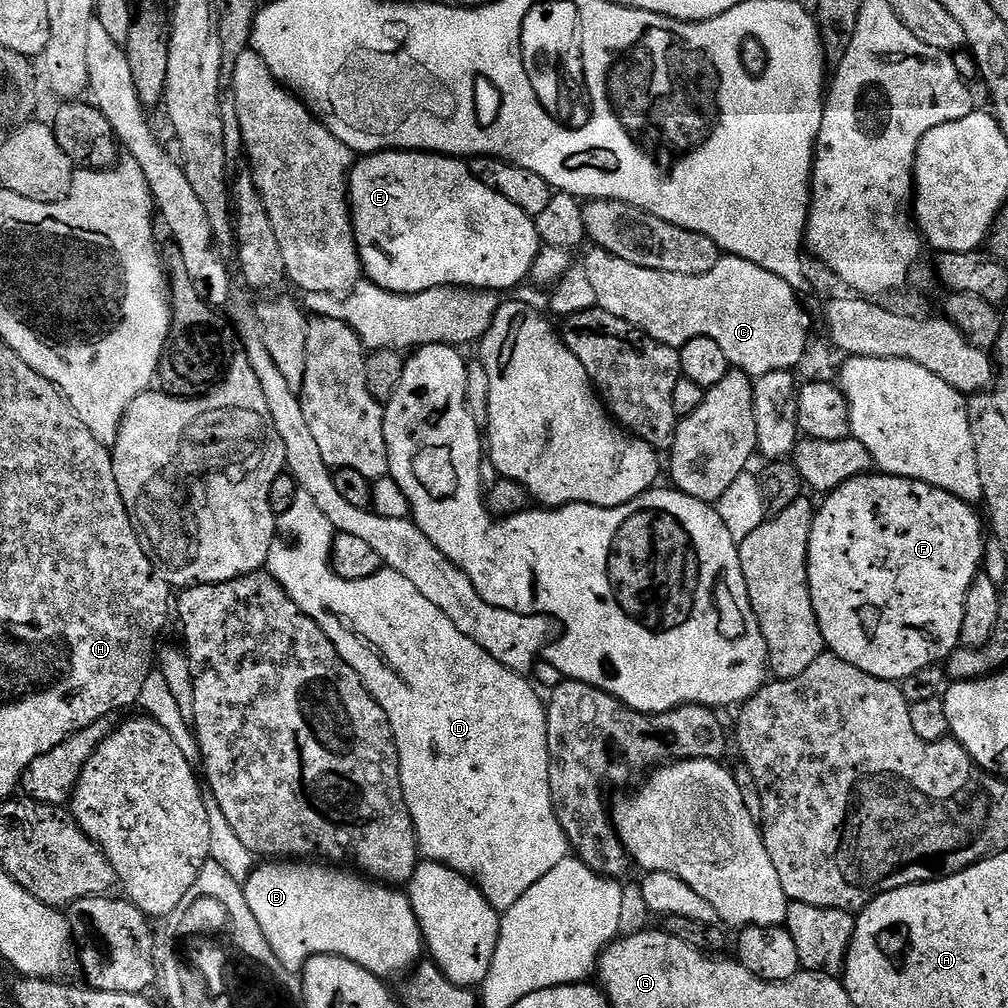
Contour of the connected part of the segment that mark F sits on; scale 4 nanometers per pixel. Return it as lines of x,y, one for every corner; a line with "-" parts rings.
887,474
855,476
854,479
846,481
842,486
827,493
823,500
824,505
821,508
819,505
815,509
816,517
810,530
808,585
810,586
810,598
814,602
814,614
818,618
818,626
822,630
822,638
827,651
850,662
850,666
858,666
858,670
866,674
874,674
874,678
893,682
902,681
910,674
918,674
918,670
947,661
948,657
961,647
962,614
966,606
966,596
970,586
982,572
986,528
982,523
981,513
979,516
973,505
967,504
946,490
930,486
921,480
908,480
904,476

